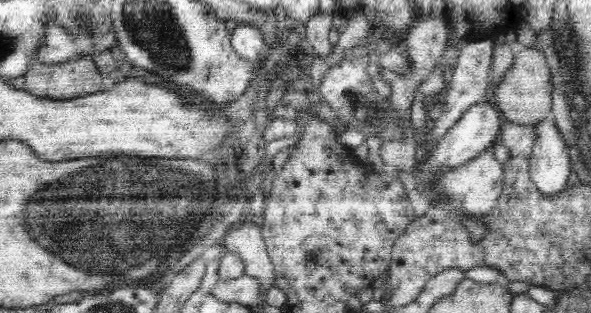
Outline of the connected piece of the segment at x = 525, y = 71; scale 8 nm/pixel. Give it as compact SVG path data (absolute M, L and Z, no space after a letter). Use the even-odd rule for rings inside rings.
M525 47L518 54L503 79L493 86L495 107L506 122L537 125L547 119L552 110L551 70L540 47Z

